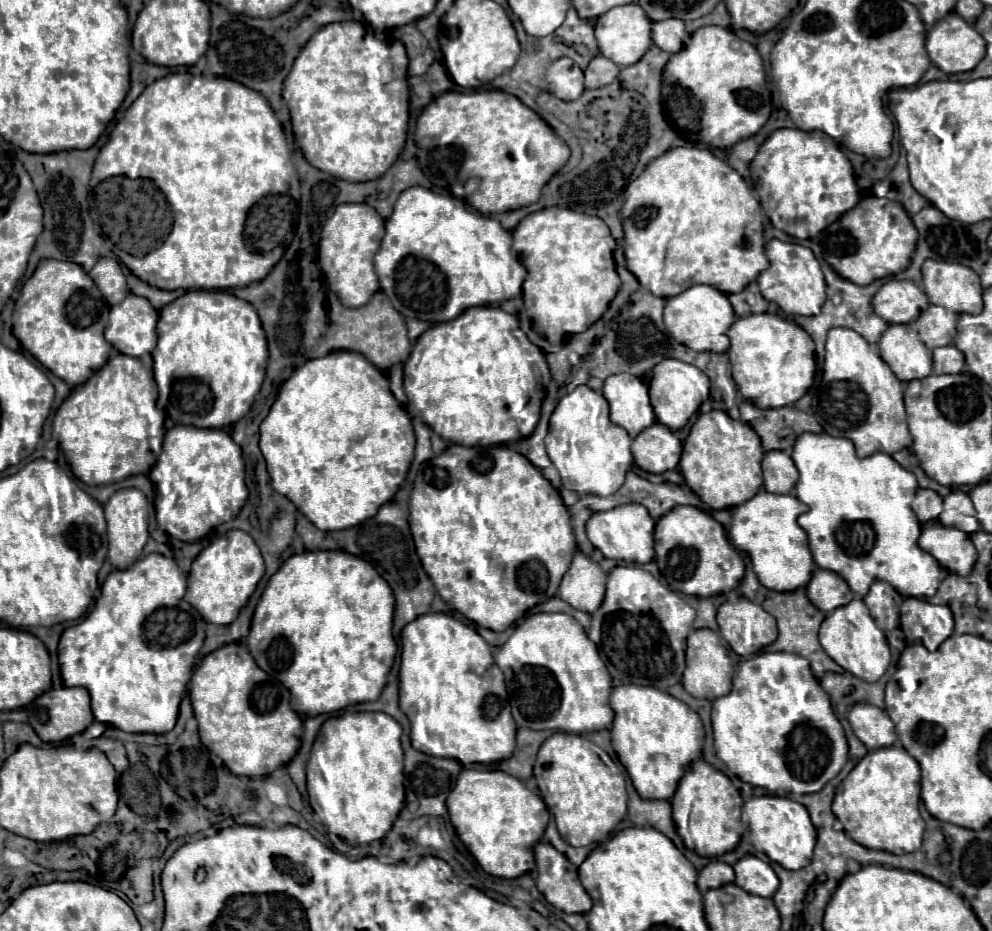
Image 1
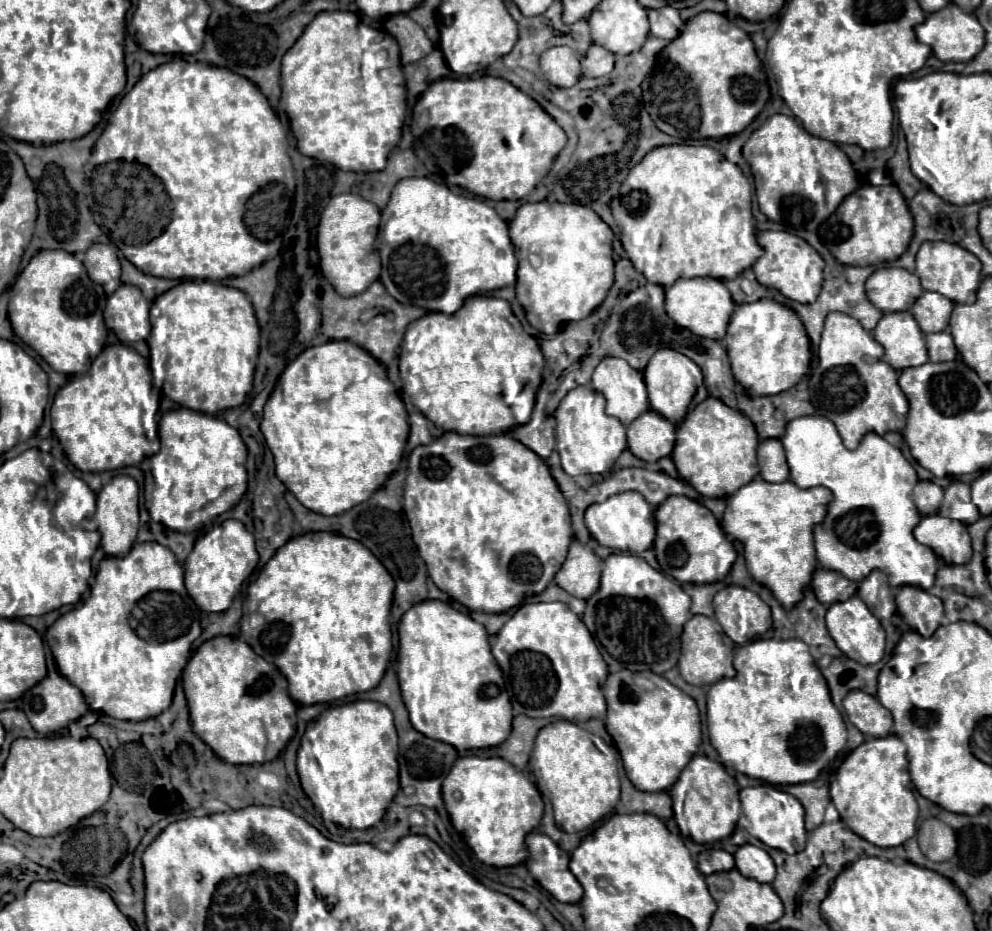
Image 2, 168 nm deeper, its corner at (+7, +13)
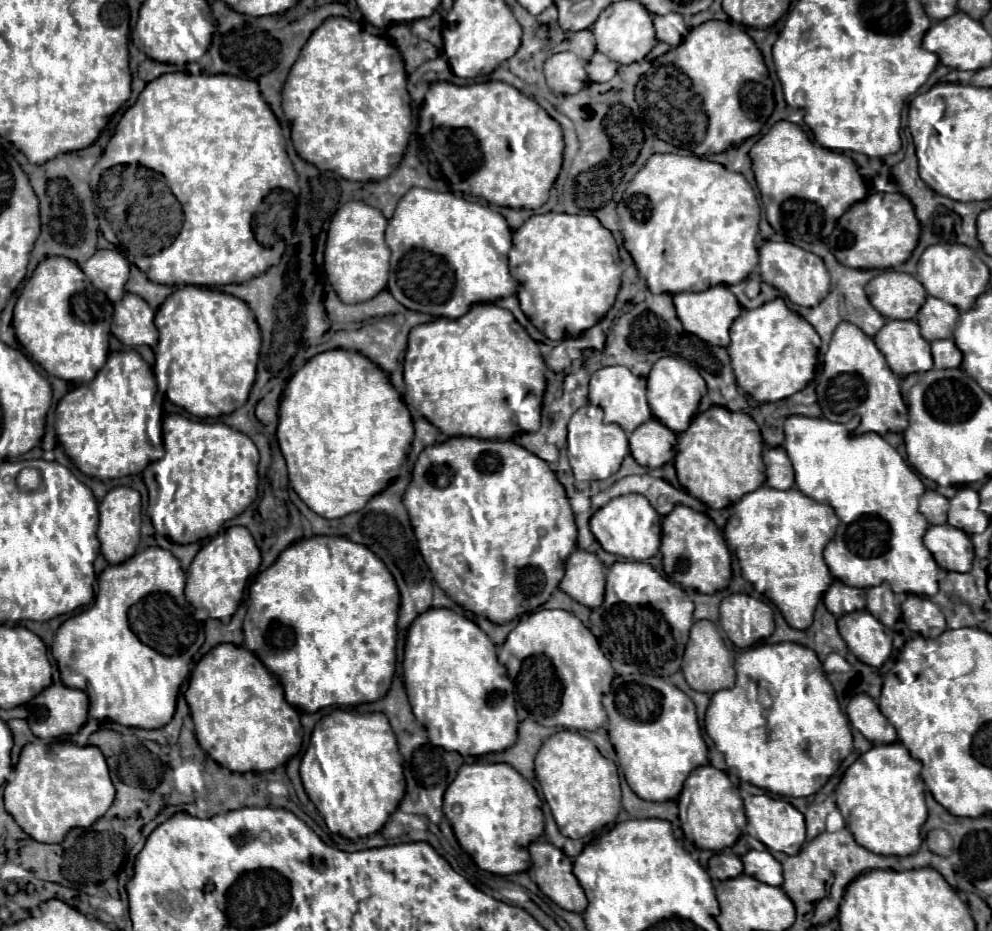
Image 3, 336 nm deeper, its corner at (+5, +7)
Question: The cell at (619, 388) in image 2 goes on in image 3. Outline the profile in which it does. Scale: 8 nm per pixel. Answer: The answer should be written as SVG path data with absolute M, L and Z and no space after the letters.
M607 366L597 370L589 382L589 402L593 406L603 408L605 422L619 424L627 434L631 434L639 424L651 418L651 410L647 406L645 396L645 378L633 376L625 366Z

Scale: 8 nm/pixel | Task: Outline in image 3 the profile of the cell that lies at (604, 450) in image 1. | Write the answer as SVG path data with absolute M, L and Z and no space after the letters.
M587 404L581 406L569 420L569 446L567 456L569 464L573 468L573 474L577 480L605 480L611 474L615 474L623 462L623 458L629 454L627 434L617 424L605 424L601 408Z

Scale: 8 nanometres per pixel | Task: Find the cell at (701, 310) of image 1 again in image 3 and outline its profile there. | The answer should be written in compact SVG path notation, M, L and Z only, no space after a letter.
M719 284L719 286L707 288L703 292L681 292L681 294L675 294L673 300L675 300L677 316L687 332L695 334L697 338L701 338L709 344L729 346L729 328L731 328L733 320L741 314L741 306L739 306L735 294L729 292L727 286Z

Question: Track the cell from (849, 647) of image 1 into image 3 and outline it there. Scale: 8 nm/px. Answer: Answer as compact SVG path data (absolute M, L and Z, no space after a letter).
M867 610L841 616L839 632L849 650L873 668L879 668L891 656L893 640L890 630Z

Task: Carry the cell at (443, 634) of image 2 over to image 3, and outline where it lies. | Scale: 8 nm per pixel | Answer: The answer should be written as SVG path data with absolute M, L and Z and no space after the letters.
M429 608L411 624L405 642L405 690L415 718L425 726L433 746L455 750L461 756L481 756L501 752L517 740L517 712L515 688L509 680L507 668L497 660L495 644L469 618L449 608Z

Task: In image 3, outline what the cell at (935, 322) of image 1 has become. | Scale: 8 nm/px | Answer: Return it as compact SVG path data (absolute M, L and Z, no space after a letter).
M929 296L927 302L917 312L917 324L921 328L921 336L927 342L939 340L939 338L951 338L955 324L959 318L959 310L951 304Z

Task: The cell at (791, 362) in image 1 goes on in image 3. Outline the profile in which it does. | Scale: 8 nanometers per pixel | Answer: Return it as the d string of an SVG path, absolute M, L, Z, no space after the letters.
M775 298L755 310L741 312L733 322L727 350L737 384L757 402L777 402L803 390L813 380L819 344L821 338L815 328L805 318L791 312L783 298Z

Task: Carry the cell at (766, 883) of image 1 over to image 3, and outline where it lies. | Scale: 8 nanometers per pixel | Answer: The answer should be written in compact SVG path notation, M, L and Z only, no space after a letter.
M749 850L741 860L745 864L745 874L747 876L753 876L753 878L765 882L765 884L771 884L771 886L781 886L783 884L781 864L771 856L771 852Z

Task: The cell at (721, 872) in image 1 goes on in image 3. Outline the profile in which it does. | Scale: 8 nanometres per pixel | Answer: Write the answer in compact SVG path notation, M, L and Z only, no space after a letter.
M715 854L709 860L709 874L715 880L729 880L729 878L737 878L743 872L743 862L739 856L735 854Z

